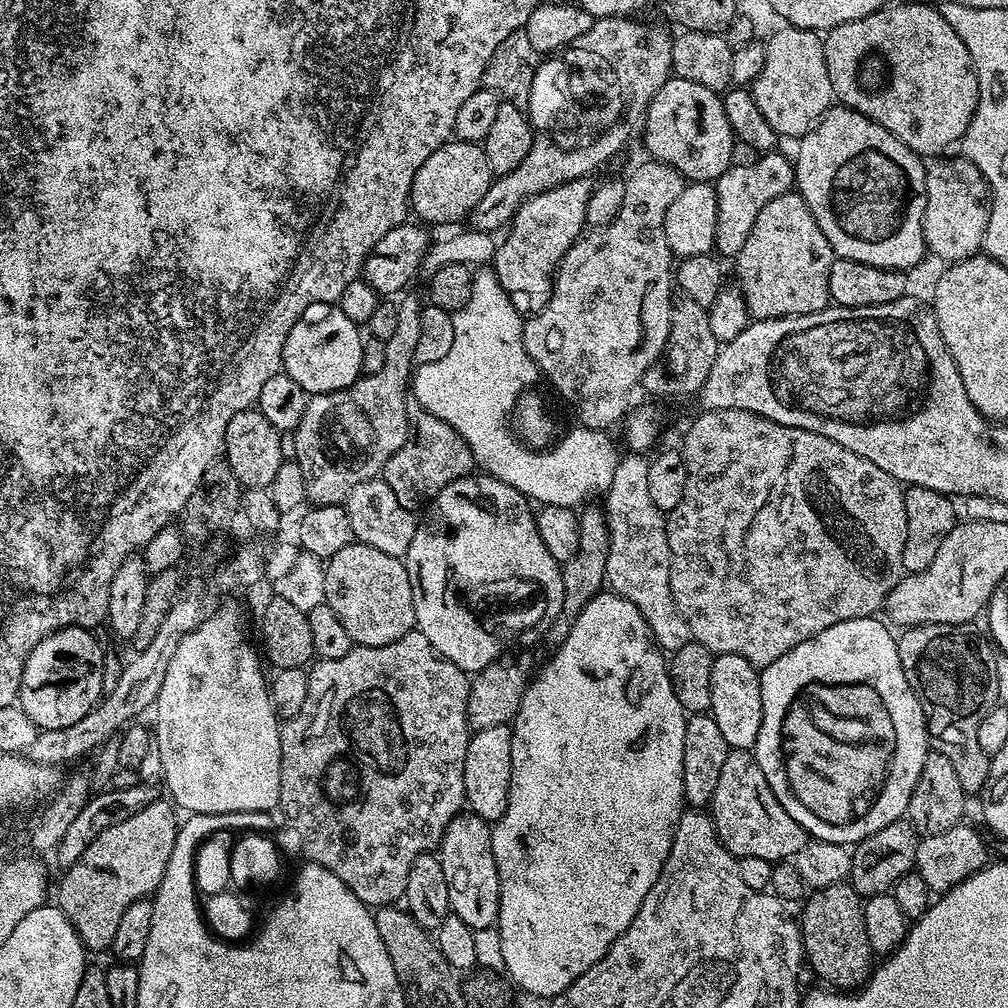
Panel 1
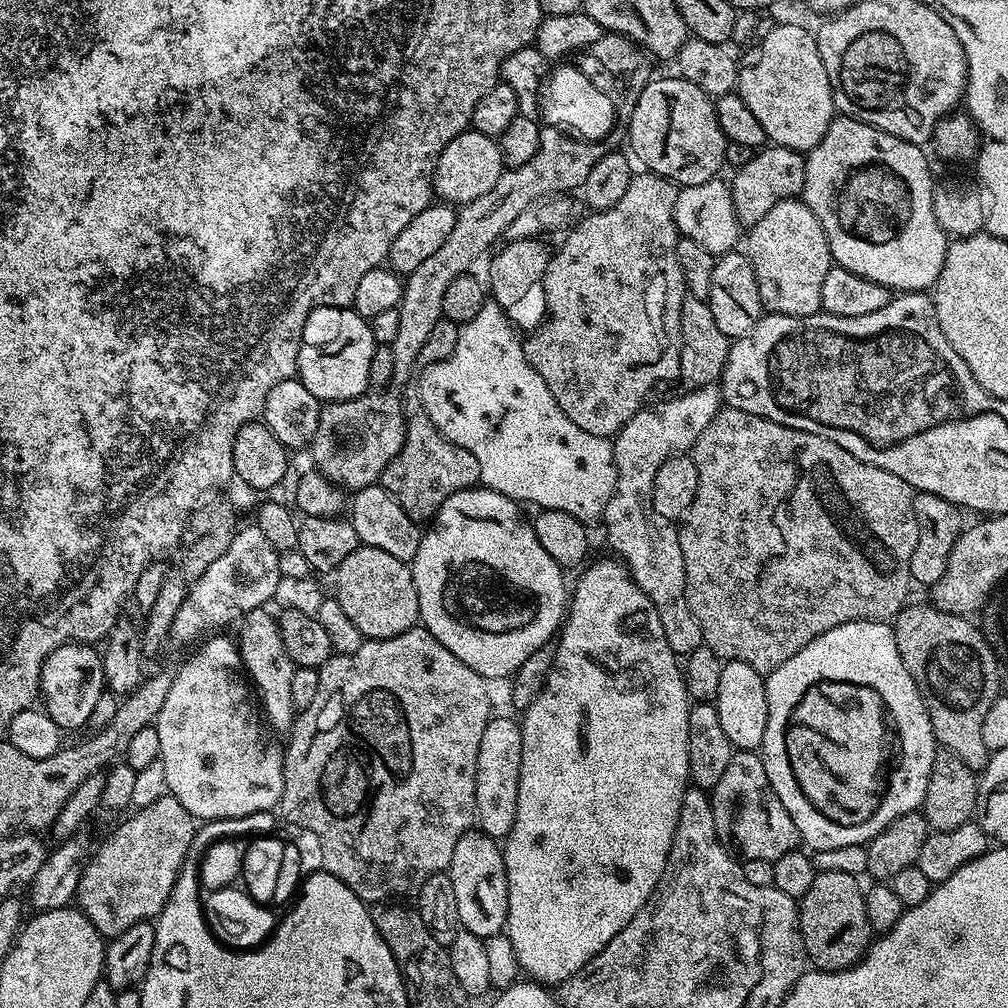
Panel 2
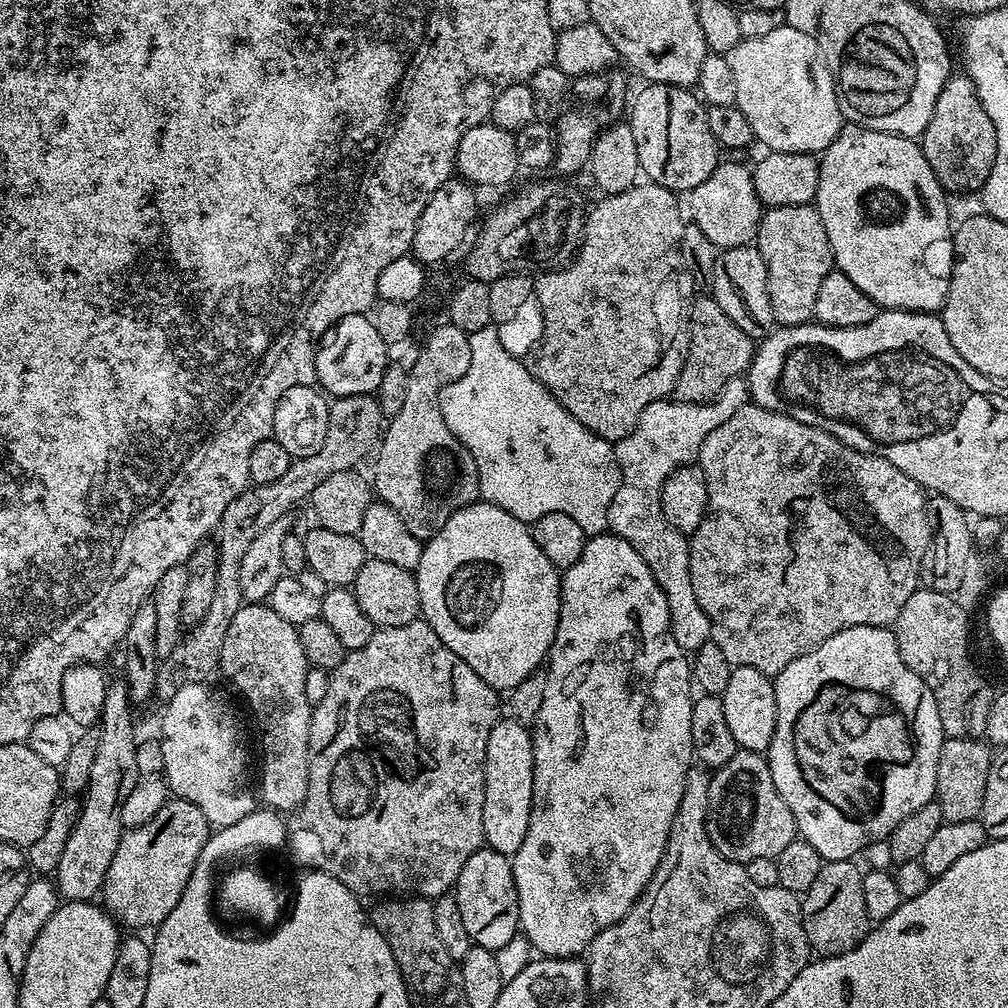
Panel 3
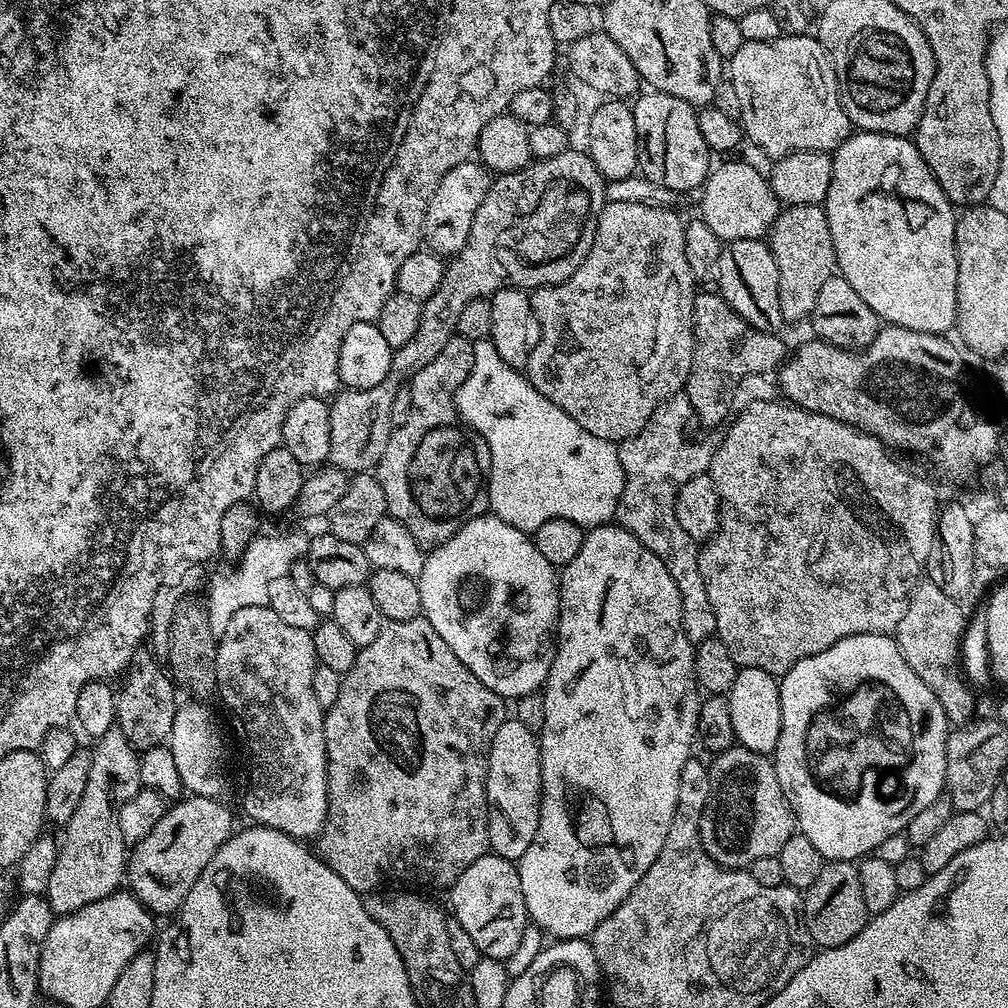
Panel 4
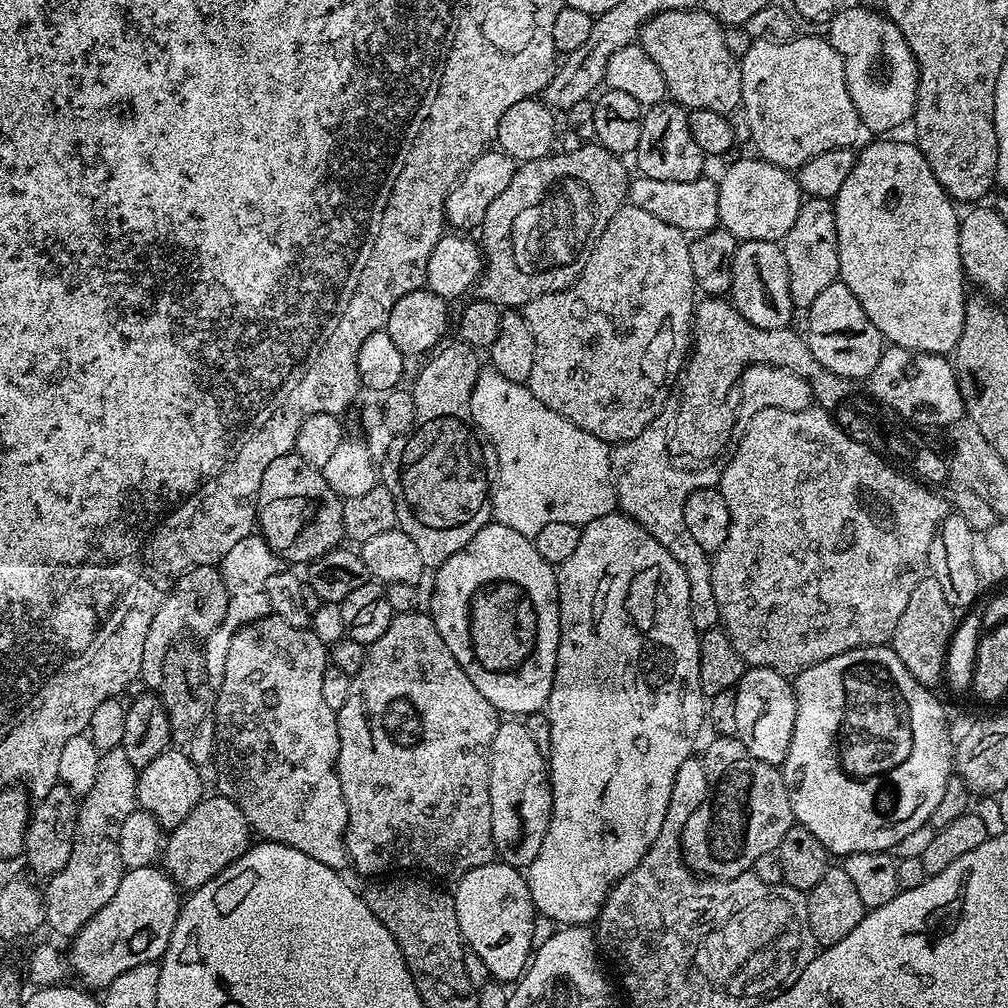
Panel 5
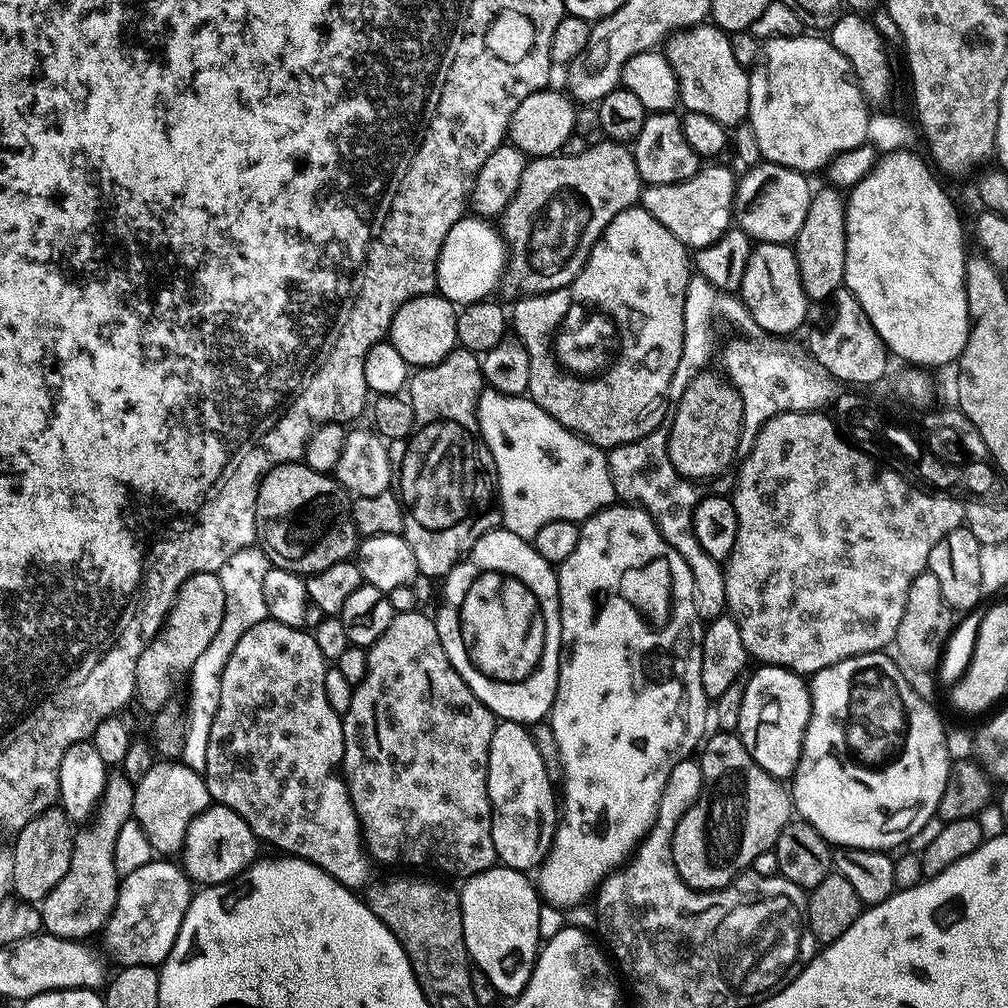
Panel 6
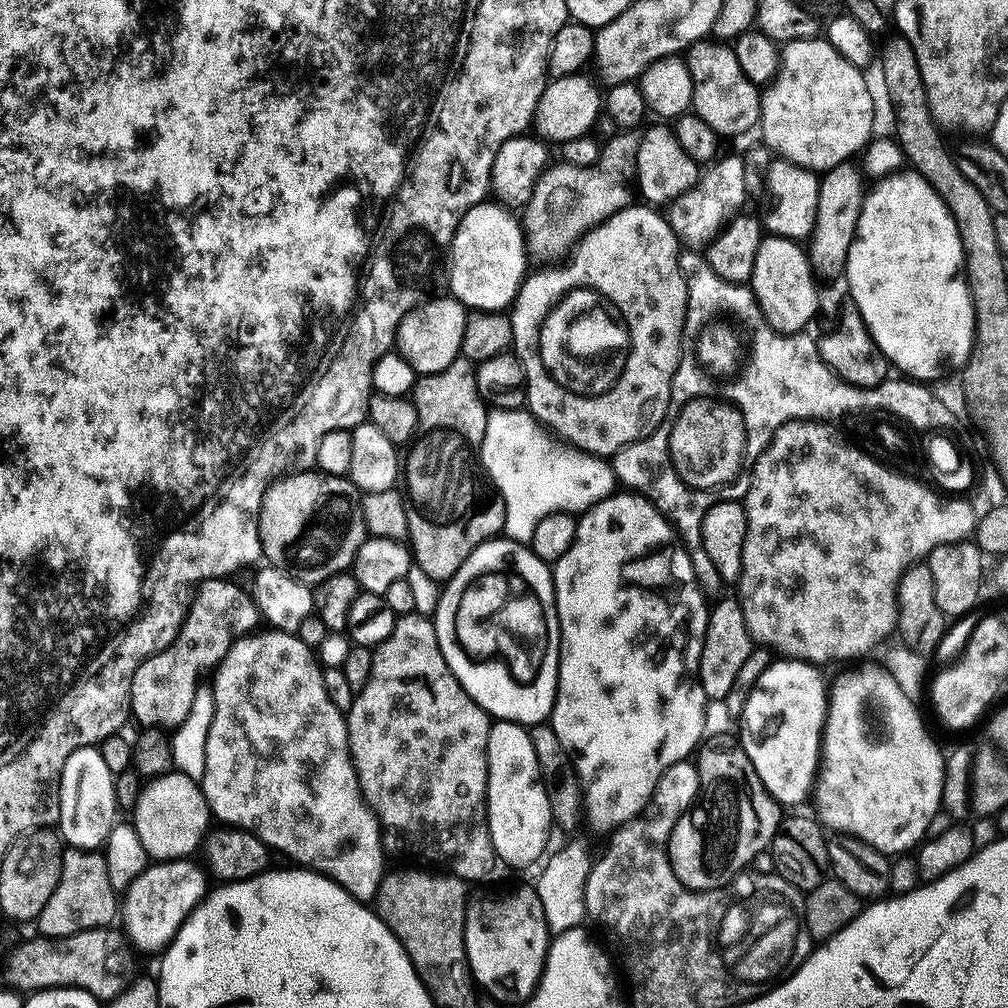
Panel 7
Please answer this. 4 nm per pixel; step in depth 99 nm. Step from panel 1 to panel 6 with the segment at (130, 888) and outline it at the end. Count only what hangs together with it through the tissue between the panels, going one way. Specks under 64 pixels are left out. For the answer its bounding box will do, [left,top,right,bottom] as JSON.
[182,803,262,885]

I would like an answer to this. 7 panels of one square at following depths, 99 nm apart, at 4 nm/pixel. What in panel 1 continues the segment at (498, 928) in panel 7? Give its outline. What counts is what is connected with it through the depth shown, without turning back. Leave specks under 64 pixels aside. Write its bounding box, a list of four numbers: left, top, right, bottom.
[438,811,500,930]

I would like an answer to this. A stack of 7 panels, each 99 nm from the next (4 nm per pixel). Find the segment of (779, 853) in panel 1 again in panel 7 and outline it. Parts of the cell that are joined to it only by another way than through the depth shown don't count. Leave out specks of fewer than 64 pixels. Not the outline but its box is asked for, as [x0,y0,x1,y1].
[668,735,782,892]

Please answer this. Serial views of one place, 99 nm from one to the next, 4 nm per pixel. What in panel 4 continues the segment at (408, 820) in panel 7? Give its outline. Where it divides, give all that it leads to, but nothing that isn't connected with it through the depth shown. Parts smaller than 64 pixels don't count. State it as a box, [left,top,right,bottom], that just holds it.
[318,615,506,894]

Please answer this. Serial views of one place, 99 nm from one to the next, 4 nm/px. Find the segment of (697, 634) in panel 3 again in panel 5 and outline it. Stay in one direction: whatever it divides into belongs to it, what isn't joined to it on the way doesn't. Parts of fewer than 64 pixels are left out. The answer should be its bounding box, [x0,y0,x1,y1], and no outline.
[612,406,720,634]

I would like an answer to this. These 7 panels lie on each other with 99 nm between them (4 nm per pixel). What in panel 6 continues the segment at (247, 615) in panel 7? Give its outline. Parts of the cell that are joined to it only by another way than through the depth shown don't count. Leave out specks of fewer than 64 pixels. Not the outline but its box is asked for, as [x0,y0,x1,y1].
[134,572,228,714]

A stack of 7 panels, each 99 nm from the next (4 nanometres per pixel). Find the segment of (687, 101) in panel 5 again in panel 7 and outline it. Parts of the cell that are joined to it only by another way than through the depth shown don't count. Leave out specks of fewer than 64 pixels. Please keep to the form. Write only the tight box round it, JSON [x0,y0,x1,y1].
[686,38,761,137]

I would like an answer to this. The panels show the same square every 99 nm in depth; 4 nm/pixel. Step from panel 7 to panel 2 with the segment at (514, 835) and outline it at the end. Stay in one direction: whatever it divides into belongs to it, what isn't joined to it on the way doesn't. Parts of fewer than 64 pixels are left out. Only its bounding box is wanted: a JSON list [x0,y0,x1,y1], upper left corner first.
[474,715,522,838]

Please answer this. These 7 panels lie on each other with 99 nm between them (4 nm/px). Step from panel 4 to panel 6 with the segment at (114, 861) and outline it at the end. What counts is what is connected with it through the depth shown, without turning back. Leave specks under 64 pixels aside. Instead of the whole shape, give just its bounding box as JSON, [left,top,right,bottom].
[38,770,135,940]

